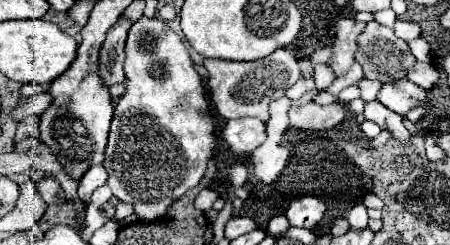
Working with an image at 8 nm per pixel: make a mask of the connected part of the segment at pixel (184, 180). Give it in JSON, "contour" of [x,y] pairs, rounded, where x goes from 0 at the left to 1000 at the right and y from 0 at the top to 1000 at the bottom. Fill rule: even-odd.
{"contour":[[[316,65],[293,98],[280,163],[276,294],[284,327],[280,376],[267,392],[253,449],[231,686],[244,718],[240,759],[249,792],[271,824],[293,833],[311,906],[342,906],[364,890],[373,841],[453,718],[458,661],[480,604],[476,482],[462,441],[449,318],[431,286],[413,188],[364,82]]]}

